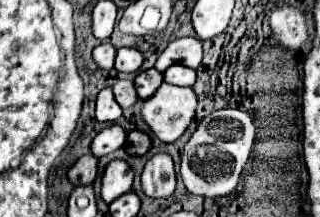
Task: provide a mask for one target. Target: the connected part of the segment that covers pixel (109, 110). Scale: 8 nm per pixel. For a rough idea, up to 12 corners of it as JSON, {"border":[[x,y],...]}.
{"border":[[103,88],[97,96],[97,120],[115,122],[121,106],[113,90]]}

